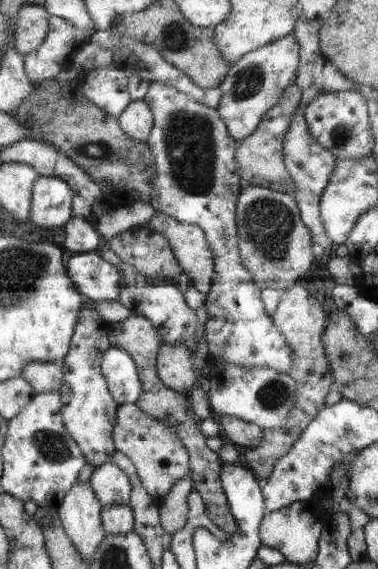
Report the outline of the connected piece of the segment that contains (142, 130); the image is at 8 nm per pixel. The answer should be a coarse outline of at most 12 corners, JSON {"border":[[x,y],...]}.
{"border":[[144,99],[131,101],[118,117],[121,130],[146,142],[153,114]]}

